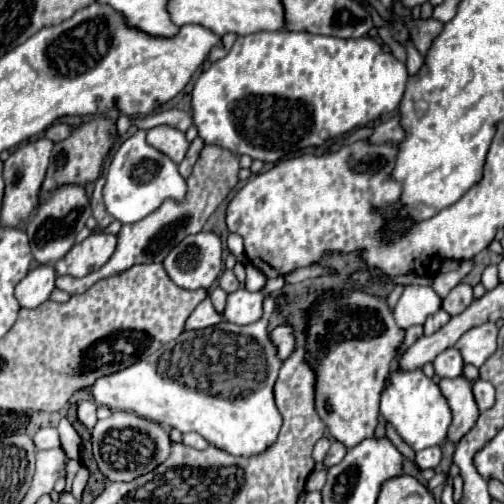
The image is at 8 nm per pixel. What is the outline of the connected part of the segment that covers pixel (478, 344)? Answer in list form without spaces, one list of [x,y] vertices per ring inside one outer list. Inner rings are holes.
[[[485,322],[481,326],[467,330],[457,340],[455,348],[461,352],[467,364],[473,364],[479,368],[497,350],[497,332],[499,328],[495,326],[495,322]]]

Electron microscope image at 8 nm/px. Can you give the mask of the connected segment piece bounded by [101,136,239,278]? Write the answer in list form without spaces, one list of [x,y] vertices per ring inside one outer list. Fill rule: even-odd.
[[[197,136],[191,142],[191,146],[189,146],[189,150],[185,154],[185,160],[179,164],[179,172],[185,178],[189,176],[187,178],[189,190],[187,190],[185,200],[183,202],[165,200],[161,204],[161,208],[157,212],[149,214],[147,218],[143,218],[143,220],[139,220],[135,224],[121,226],[121,230],[117,234],[117,248],[115,248],[113,256],[107,260],[107,264],[101,268],[101,278],[117,276],[117,274],[129,270],[135,264],[161,262],[171,252],[171,248],[177,246],[185,236],[201,232],[205,220],[215,212],[215,208],[235,188],[235,184],[237,184],[237,172],[239,172],[239,158],[233,152],[225,150],[225,148],[219,148],[219,146],[213,146],[213,144],[205,144],[203,146],[203,144],[205,142]],[[199,150],[201,150],[201,154],[199,154]]]

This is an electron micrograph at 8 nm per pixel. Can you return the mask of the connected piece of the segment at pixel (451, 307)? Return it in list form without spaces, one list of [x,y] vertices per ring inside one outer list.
[[[457,284],[449,294],[447,298],[443,300],[443,310],[451,316],[457,316],[459,312],[463,312],[469,304],[473,302],[473,290],[469,284]]]

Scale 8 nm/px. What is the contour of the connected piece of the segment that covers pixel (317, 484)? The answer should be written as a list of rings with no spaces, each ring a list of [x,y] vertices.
[[[315,470],[315,472],[311,472],[309,478],[307,478],[305,490],[321,490],[323,484],[325,484],[325,478],[327,478],[327,472],[325,472],[325,470],[319,470],[319,472]]]

